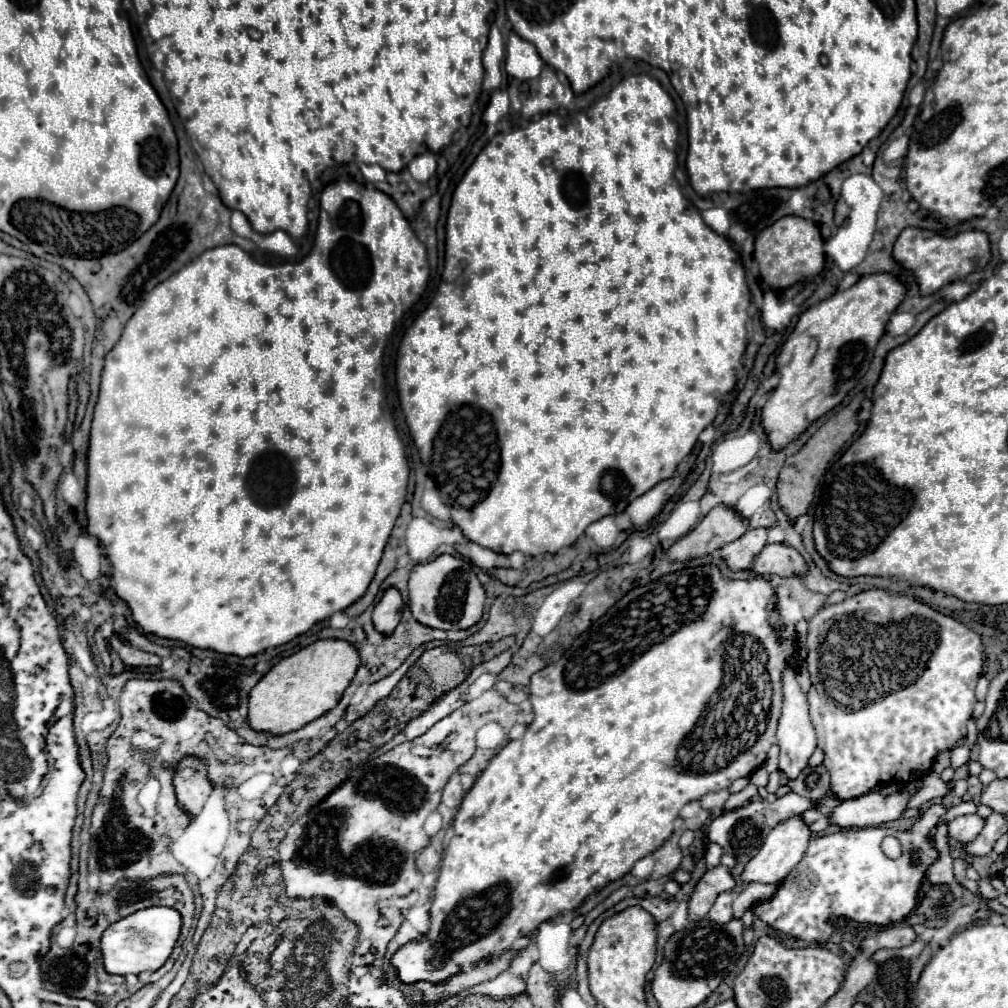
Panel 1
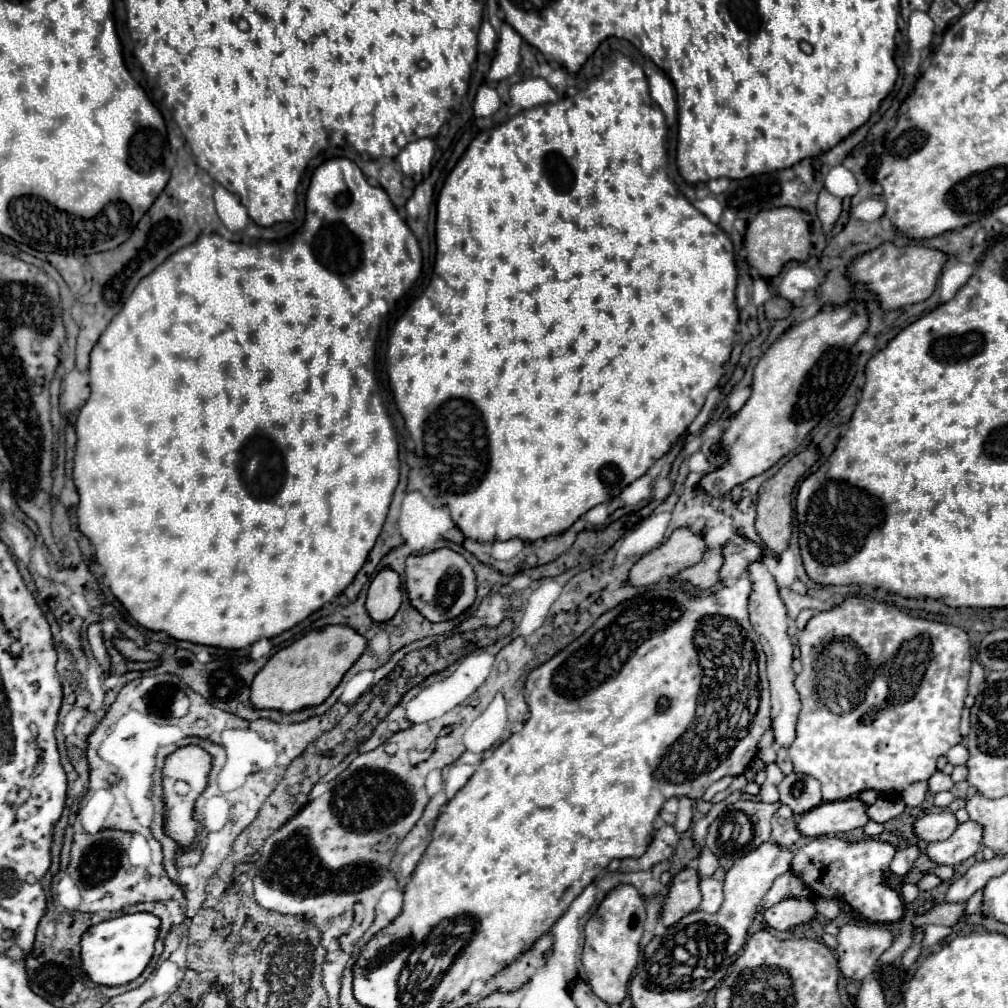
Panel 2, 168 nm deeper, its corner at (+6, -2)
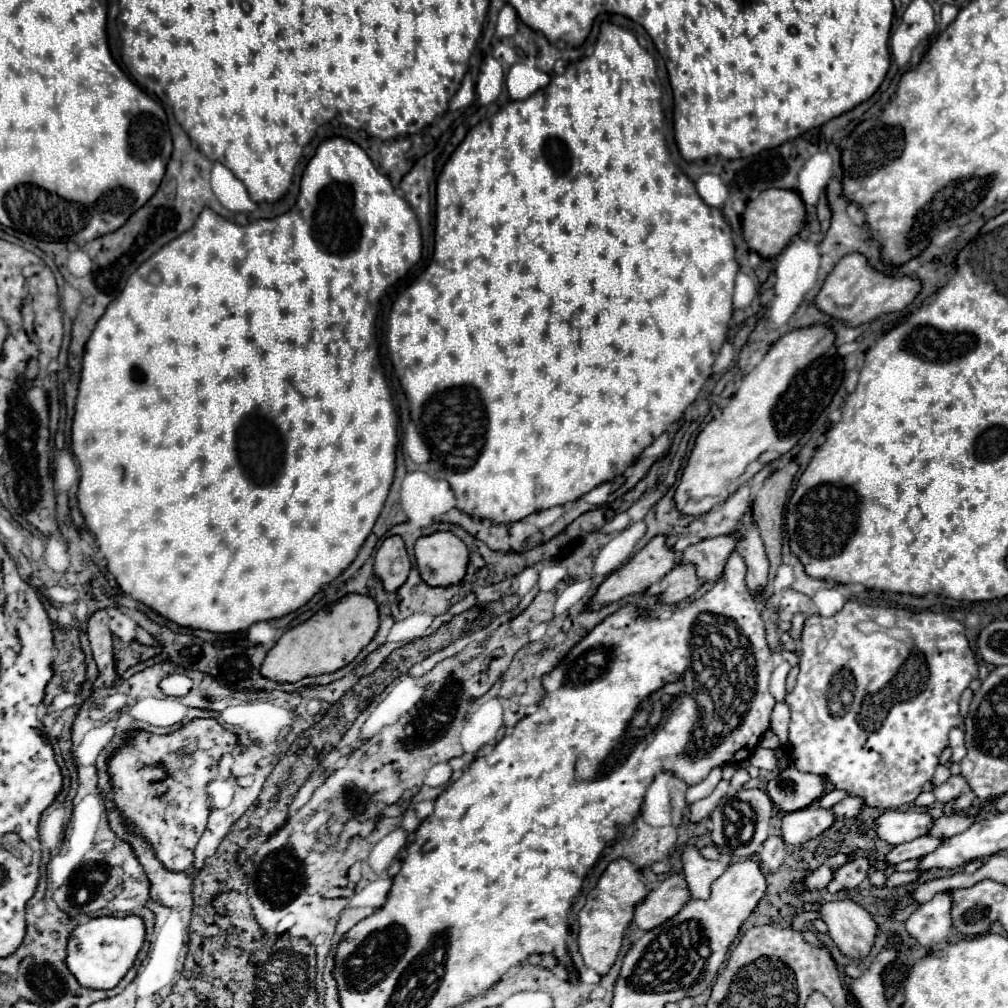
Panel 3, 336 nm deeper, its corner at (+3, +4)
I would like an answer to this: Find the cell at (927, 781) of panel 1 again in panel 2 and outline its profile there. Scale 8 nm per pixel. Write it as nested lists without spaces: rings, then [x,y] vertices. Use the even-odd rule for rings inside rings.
[[[880,798],[868,808],[868,818],[874,822],[886,822],[896,818],[904,810],[904,802],[900,798]]]

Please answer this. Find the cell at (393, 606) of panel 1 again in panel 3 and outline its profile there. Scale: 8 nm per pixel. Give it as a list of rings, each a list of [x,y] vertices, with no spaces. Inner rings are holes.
[[[399,536],[387,538],[377,550],[375,570],[373,570],[375,576],[383,582],[383,588],[387,592],[397,592],[405,584],[409,570],[411,570],[411,564],[409,564],[409,556],[405,552],[403,540]]]

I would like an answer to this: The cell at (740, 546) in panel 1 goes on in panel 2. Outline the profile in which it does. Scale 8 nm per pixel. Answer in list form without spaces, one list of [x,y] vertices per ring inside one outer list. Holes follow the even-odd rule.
[[[718,546],[718,548],[706,550],[698,564],[682,570],[674,578],[680,582],[690,582],[698,590],[706,590],[706,588],[712,588],[720,582],[720,578],[718,578],[720,566],[722,566],[722,554],[720,554],[720,546]]]

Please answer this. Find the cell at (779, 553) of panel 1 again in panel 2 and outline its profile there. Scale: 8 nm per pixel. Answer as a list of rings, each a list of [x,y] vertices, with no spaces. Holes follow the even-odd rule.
[[[736,536],[722,546],[722,554],[724,554],[724,566],[720,568],[720,582],[732,584],[746,572],[750,562],[756,562],[762,558],[764,550],[754,542],[750,542],[748,538]]]

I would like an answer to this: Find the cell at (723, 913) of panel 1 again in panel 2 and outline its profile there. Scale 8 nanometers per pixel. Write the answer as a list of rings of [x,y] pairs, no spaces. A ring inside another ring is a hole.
[[[714,876],[710,878],[700,878],[700,892],[702,892],[702,904],[700,910],[704,912],[718,912],[722,904],[722,882],[716,880]]]

